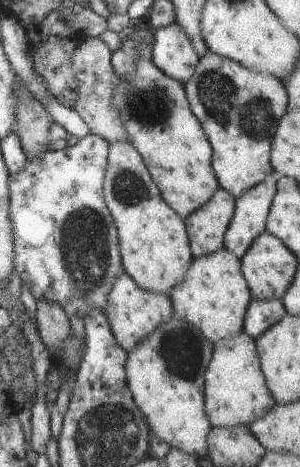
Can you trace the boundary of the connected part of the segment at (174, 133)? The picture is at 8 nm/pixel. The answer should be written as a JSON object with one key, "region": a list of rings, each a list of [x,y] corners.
{"region":[[[140,45],[136,51],[140,59],[134,65],[132,78],[115,76],[112,80],[112,107],[118,111],[128,140],[142,156],[162,199],[181,218],[185,218],[204,207],[218,189],[211,164],[212,147],[200,127],[200,121],[190,111],[185,85],[164,75],[152,63],[150,47]]]}

